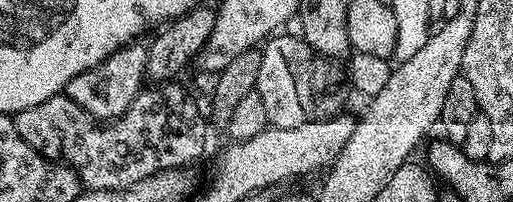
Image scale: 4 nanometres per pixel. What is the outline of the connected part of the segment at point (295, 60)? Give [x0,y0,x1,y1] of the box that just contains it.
[257,34,316,130]

